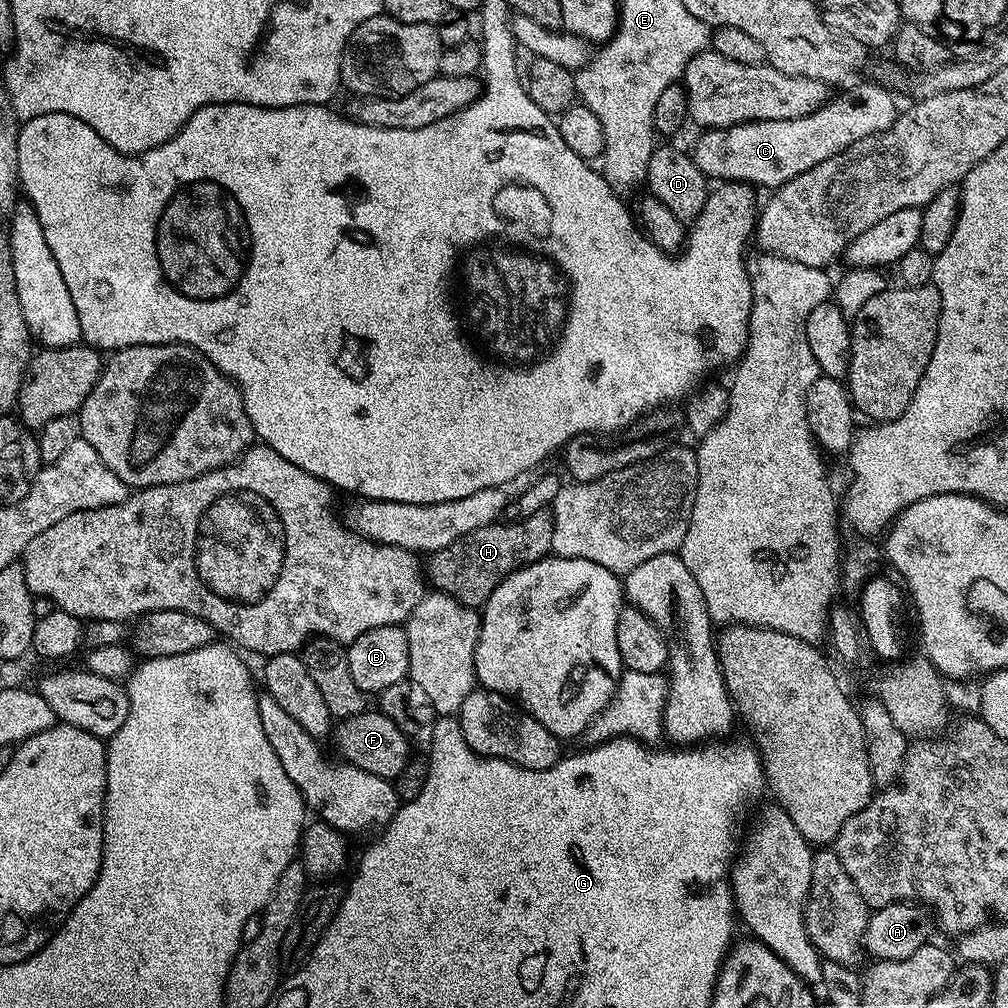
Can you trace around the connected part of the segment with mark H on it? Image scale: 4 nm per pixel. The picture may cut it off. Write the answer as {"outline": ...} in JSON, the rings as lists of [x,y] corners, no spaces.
{"outline":[[[551,511],[535,512],[523,517],[520,524],[504,524],[497,522],[490,526],[482,526],[478,530],[470,530],[458,542],[450,542],[442,550],[431,553],[426,560],[426,580],[435,591],[445,592],[453,596],[469,608],[479,609],[493,590],[505,580],[510,573],[525,564],[533,564],[542,560],[552,552]]]}

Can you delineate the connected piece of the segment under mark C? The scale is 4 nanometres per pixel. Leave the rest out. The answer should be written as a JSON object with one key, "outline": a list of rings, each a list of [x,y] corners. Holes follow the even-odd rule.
{"outline":[[[883,83],[855,84],[848,86],[853,88],[845,87],[845,92],[837,100],[835,97],[830,106],[814,110],[809,116],[793,120],[750,120],[733,128],[701,131],[690,147],[692,160],[698,170],[716,182],[750,184],[767,190],[780,188],[808,168],[818,166],[818,162],[826,162],[826,158],[837,152],[837,145],[847,146],[866,134],[885,132],[896,120],[898,107]],[[832,136],[837,145],[832,145]]]}

